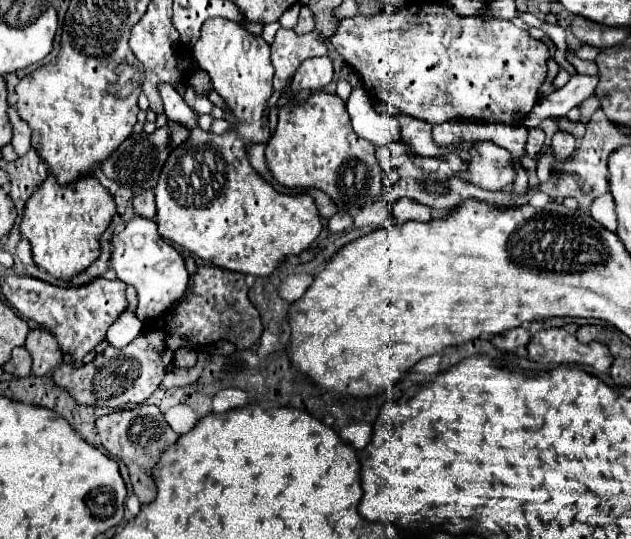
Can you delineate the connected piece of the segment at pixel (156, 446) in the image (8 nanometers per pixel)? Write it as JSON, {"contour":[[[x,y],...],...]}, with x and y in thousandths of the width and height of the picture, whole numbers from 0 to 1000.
{"contour":[[[222,751],[212,759],[193,759],[171,770],[162,770],[152,777],[155,807],[165,826],[165,833],[200,859],[209,907],[219,918],[222,933],[241,933],[247,926],[247,900],[241,892],[241,866],[260,840],[260,833],[273,822],[279,822],[282,807],[273,800],[273,792],[260,781],[260,770],[247,751]]]}

